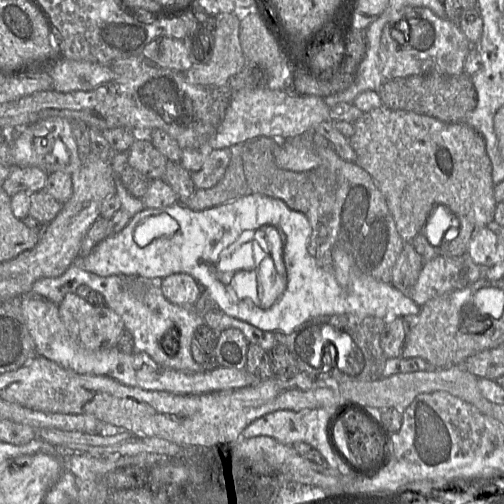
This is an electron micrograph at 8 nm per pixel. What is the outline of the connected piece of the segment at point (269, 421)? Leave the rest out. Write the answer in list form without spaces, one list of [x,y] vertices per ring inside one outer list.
[[[333,408],[306,409],[301,411],[277,410],[250,423],[242,432],[242,438],[249,439],[257,436],[268,436],[285,445],[305,442],[318,450],[330,467],[335,467],[340,456],[335,451],[331,442],[331,425],[334,414]]]

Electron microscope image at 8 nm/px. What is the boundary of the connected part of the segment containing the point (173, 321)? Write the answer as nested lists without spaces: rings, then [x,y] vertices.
[[[71,265],[59,277],[37,280],[32,286],[31,294],[41,296],[59,305],[67,294],[76,293],[80,285],[87,285],[100,293],[104,297],[106,305],[122,318],[125,329],[133,338],[136,351],[145,352],[157,364],[176,370],[206,371],[195,362],[191,353],[193,334],[201,325],[207,325],[215,332],[221,332],[227,328],[236,328],[244,334],[249,343],[257,344],[267,352],[270,352],[278,344],[275,333],[261,330],[247,322],[231,317],[220,309],[212,310],[201,317],[194,311],[193,307],[179,306],[170,302],[159,287],[161,279],[146,280],[145,292],[142,295],[135,295],[129,290],[127,281],[127,278],[132,277],[138,276],[100,276]]]

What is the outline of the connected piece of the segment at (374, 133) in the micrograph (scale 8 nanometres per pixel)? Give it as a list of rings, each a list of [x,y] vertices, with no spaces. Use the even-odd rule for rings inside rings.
[[[385,106],[373,109],[369,112],[363,112],[360,118],[353,122],[354,134],[349,138],[350,143],[356,153],[356,164],[363,170],[367,171],[378,185],[383,194],[388,208],[394,218],[396,229],[401,238],[409,243],[414,237],[419,234],[424,234],[429,222],[429,219],[434,214],[437,206],[444,206],[450,214],[454,217],[452,226],[447,230],[442,243],[436,247],[439,255],[448,257],[457,257],[467,254],[469,242],[473,234],[480,228],[486,226],[494,226],[494,215],[496,209],[496,200],[494,196],[495,183],[492,180],[492,166],[491,161],[487,155],[485,142],[482,136],[471,127],[466,121],[462,122],[440,122],[430,116],[418,114],[410,111],[392,110]]]

